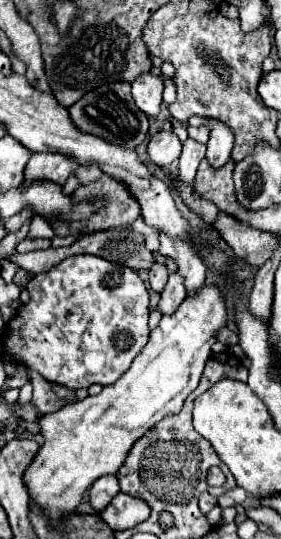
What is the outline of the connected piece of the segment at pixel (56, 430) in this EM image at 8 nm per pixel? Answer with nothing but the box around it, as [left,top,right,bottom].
[24,285,228,513]

